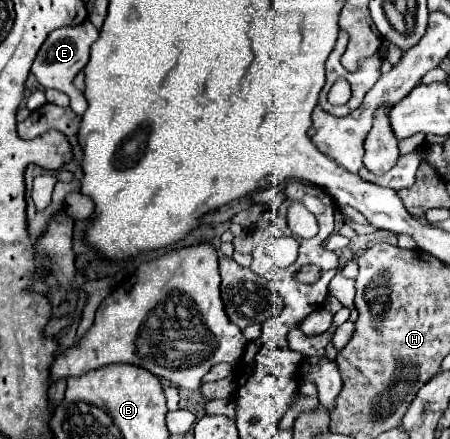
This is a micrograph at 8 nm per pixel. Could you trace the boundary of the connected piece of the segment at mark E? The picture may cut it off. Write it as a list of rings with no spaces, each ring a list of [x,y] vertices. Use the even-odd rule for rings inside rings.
[[[85,21],[83,25],[77,25],[77,27],[55,29],[45,39],[45,43],[39,49],[39,53],[37,53],[35,61],[33,61],[33,67],[31,67],[31,73],[35,75],[35,79],[45,89],[57,89],[57,91],[61,91],[61,93],[65,93],[69,97],[69,101],[71,101],[69,107],[75,113],[83,113],[87,109],[87,101],[85,101],[83,93],[73,85],[73,79],[85,67],[85,63],[89,61],[89,49],[91,49],[91,45],[93,45],[93,41],[97,37],[99,37],[99,31],[89,21]]]

